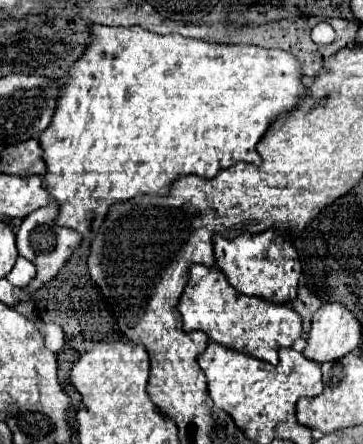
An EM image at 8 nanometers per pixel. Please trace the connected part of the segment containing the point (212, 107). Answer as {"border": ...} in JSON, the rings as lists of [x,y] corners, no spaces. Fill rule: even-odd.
{"border":[[[90,25],[90,43],[86,45],[80,59],[76,59],[68,69],[68,81],[60,89],[60,95],[56,99],[56,111],[52,115],[50,125],[40,133],[40,145],[44,149],[44,161],[46,161],[46,185],[50,195],[60,203],[60,215],[58,225],[76,229],[84,235],[84,239],[94,239],[102,219],[106,217],[106,211],[110,205],[118,201],[128,201],[136,195],[152,193],[152,195],[164,195],[168,193],[168,185],[180,177],[180,175],[200,175],[212,179],[220,169],[228,169],[236,165],[238,161],[244,163],[260,163],[260,155],[256,153],[258,141],[264,137],[264,133],[270,129],[270,125],[284,113],[290,113],[306,99],[306,87],[302,83],[304,73],[298,63],[298,59],[290,51],[282,49],[264,49],[256,45],[224,45],[224,43],[206,43],[200,39],[186,39],[178,33],[172,35],[158,35],[152,31],[142,29],[140,25],[132,27],[106,27],[106,25]]]}

